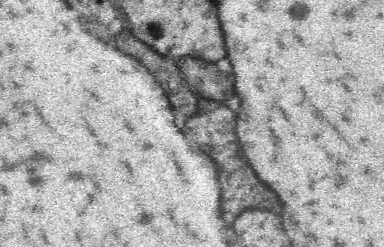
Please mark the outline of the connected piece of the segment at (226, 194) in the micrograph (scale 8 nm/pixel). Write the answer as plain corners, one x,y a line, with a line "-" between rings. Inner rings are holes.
200,96
197,98
196,114
186,120
183,132
191,134
195,144
203,146
203,150
217,162
219,182
221,182
221,192
223,192
221,194
223,210
233,212
233,214
241,214
241,210
255,208
255,202
257,202
257,208
271,210
275,204
279,204
279,198
271,188
267,188
255,176
255,172
249,168
245,156
241,156
241,146
235,136
235,112
219,101

